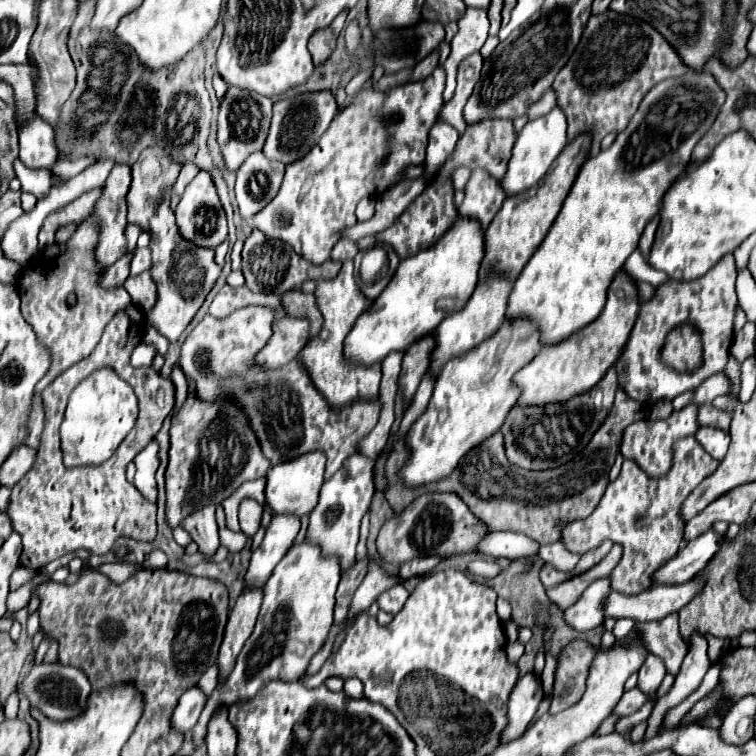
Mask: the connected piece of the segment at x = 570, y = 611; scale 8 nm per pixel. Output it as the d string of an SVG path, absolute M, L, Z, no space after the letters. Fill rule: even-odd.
M611 578L593 582L581 598L565 610L565 620L579 632L595 628L605 620L605 598L611 594Z

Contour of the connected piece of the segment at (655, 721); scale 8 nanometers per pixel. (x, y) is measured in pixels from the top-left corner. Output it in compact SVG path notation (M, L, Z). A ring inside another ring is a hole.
M693 634L691 648L689 648L689 652L683 660L683 666L677 674L677 680L675 680L671 692L665 694L663 698L659 698L653 706L645 738L657 736L657 728L661 726L661 718L665 716L665 712L671 706L677 706L679 702L683 702L689 694L693 694L699 688L699 684L701 684L703 676L707 674L707 670L709 670L709 656L707 656L707 650L703 648L703 636Z

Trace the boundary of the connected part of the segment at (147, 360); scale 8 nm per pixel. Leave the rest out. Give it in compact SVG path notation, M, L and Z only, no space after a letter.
M139 342L131 352L131 364L133 366L151 366L151 360L153 360L155 352L157 352L155 346Z

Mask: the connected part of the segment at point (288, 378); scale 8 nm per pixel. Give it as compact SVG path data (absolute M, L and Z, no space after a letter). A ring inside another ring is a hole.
M267 306L244 307L225 320L217 320L207 314L181 344L179 366L201 398L215 400L229 392L231 398L237 396L239 402L247 402L251 424L257 430L255 434L263 446L263 454L271 464L319 450L327 456L325 480L329 480L343 466L349 454L359 452L359 442L379 420L381 404L379 400L357 402L345 406L341 412L333 412L299 362L293 360L293 364L283 366L281 370L257 370L251 366L255 352L271 336L271 322L273 312Z

